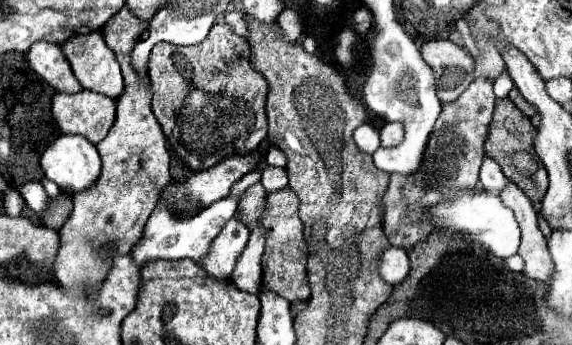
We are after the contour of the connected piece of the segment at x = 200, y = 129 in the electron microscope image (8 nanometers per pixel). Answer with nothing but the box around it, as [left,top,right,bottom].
[150,21,268,171]

